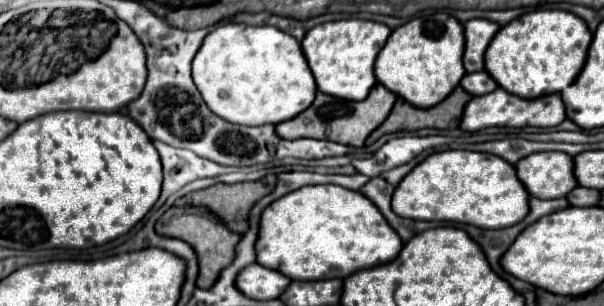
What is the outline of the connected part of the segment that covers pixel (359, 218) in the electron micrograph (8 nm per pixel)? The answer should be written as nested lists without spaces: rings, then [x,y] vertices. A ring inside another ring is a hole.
[[[334,184],[304,186],[290,192],[272,202],[260,220],[256,262],[282,272],[290,280],[346,278],[322,274],[354,274],[364,268],[388,264],[402,250],[396,230],[392,230],[380,210],[362,192]]]

